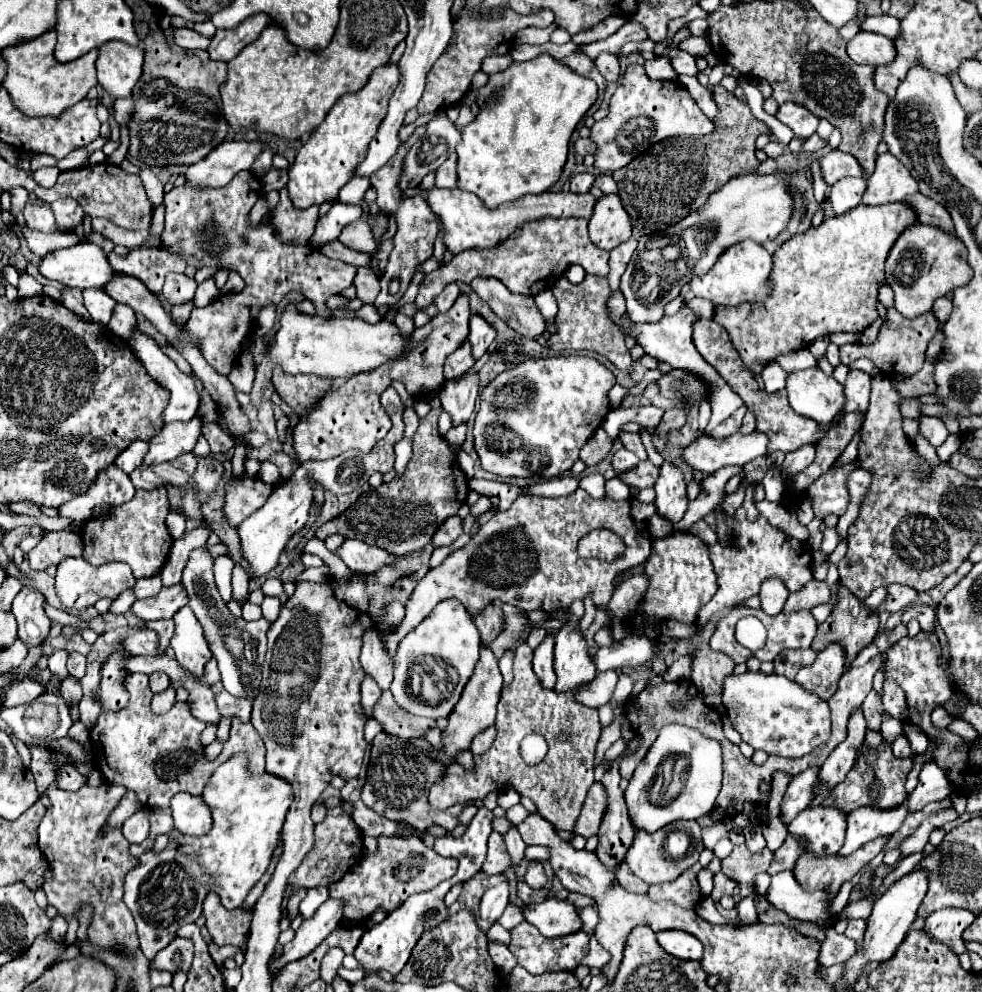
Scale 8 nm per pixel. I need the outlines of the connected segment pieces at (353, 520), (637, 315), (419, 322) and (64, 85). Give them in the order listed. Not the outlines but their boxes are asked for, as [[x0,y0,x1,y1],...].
[[315,409,469,555],[621,263,684,323],[413,305,437,327],[1,31,97,117]]

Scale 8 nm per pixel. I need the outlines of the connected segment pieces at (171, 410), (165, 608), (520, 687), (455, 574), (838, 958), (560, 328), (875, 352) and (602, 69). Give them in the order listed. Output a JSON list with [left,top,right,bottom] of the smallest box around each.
[[129,331,201,423],[131,583,189,621],[429,643,601,831],[383,489,653,657],[819,929,855,967],[549,275,633,375],[839,307,940,377],[595,53,619,81]]

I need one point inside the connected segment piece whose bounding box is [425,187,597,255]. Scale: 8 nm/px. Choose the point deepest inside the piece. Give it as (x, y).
(466, 223)

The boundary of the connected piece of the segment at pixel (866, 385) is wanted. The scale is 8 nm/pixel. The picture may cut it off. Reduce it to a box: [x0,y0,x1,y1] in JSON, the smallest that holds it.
[843,371,871,413]

